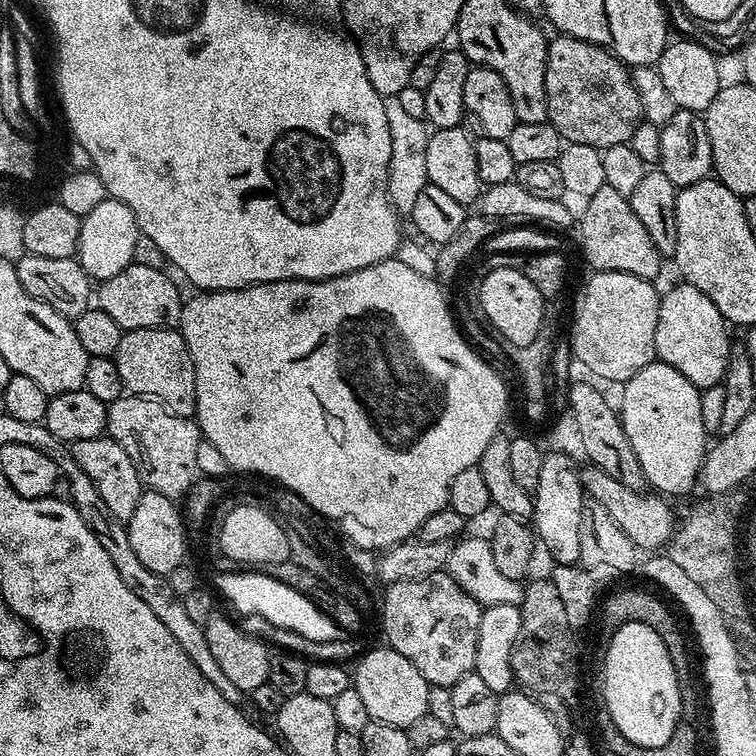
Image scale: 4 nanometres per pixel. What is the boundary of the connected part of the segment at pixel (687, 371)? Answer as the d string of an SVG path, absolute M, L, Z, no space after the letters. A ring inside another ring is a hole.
M683 282L677 285L668 293L665 291L660 298L658 326L654 334L656 360L674 366L682 378L703 390L723 381L728 365L730 328L718 306L714 306L714 302L710 302L702 290Z

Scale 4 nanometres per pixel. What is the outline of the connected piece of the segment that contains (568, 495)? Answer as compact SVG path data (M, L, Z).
M549 451L542 462L542 474L538 474L538 486L532 501L530 524L534 529L534 535L542 545L543 551L545 548L553 556L556 564L579 565L580 562L578 542L582 538L582 514L586 503L586 493L580 484L579 471L575 467L572 469L572 463L574 463L573 457Z

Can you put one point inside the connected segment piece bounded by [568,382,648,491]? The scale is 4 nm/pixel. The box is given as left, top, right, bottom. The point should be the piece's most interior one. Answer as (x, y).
(604, 441)

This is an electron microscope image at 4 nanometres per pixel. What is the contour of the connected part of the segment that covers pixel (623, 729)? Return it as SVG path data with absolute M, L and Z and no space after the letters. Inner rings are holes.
M630 622L622 624L617 632L611 633L608 644L608 653L604 656L604 685L603 698L608 708L610 718L616 729L626 739L641 740L653 744L659 744L660 740L670 742L668 732L681 723L682 707L680 702L679 680L676 677L677 668L658 634L650 630L650 626L642 626L642 622Z

